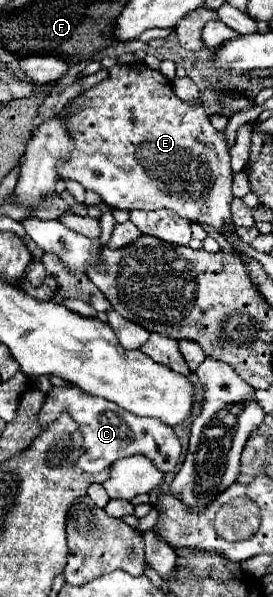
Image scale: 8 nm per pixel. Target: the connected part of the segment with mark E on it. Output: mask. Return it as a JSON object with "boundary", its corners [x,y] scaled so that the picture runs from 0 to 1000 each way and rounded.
{"boundary":[[[473,106],[473,109],[421,109],[399,116],[399,129],[377,132],[370,139],[341,142],[333,149],[319,149],[311,156],[297,156],[282,166],[267,166],[245,183],[238,183],[238,209],[245,209],[245,223],[253,229],[267,233],[267,253],[245,260],[238,270],[223,270],[209,276],[209,293],[216,300],[245,303],[282,303],[297,307],[311,317],[333,317],[348,320],[377,340],[392,340],[399,347],[414,350],[465,350],[465,353],[487,353],[487,350],[634,350],[648,353],[656,363],[685,363],[692,370],[722,370],[722,374],[758,374],[788,384],[810,387],[817,377],[853,377],[846,370],[846,337],[853,337],[853,323],[846,323],[846,303],[853,303],[853,286],[846,286],[846,276],[839,276],[839,253],[832,253],[832,240],[824,240],[824,229],[817,223],[802,223],[758,189],[744,186],[736,176],[678,176],[678,169],[663,169],[634,149],[626,149],[626,139],[612,136],[604,126],[590,126],[582,119],[560,119],[553,112],[538,112],[531,106]]]}

